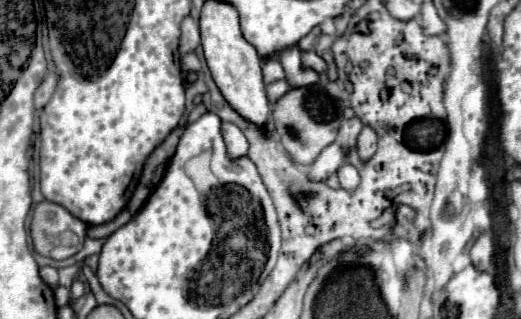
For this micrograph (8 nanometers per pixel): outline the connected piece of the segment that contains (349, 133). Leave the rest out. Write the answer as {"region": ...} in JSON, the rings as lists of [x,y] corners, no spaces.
{"region":[[[358,116],[342,120],[340,132],[338,132],[338,144],[344,148],[344,152],[356,144],[356,138],[358,138],[360,130],[362,130],[362,120]]]}

